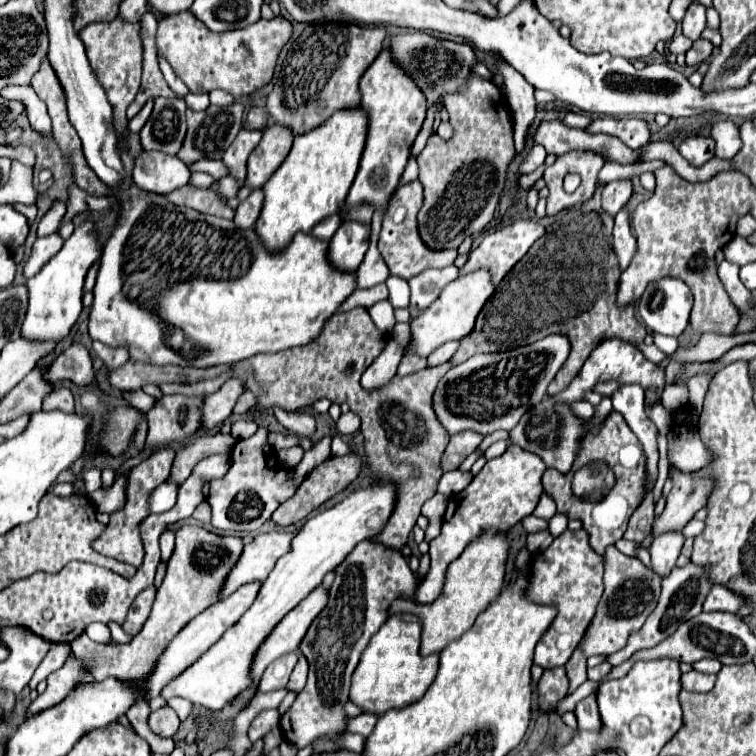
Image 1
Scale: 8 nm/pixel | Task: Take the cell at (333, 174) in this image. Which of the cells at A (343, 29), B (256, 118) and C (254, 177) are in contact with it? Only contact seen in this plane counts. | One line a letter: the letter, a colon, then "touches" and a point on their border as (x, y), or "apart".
A: touches (327, 120)
B: apart
C: touches (280, 163)

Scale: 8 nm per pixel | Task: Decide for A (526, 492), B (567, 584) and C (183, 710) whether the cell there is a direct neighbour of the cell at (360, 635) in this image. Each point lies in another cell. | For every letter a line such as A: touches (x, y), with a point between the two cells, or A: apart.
A: touches (424, 577)
B: apart
C: apart

